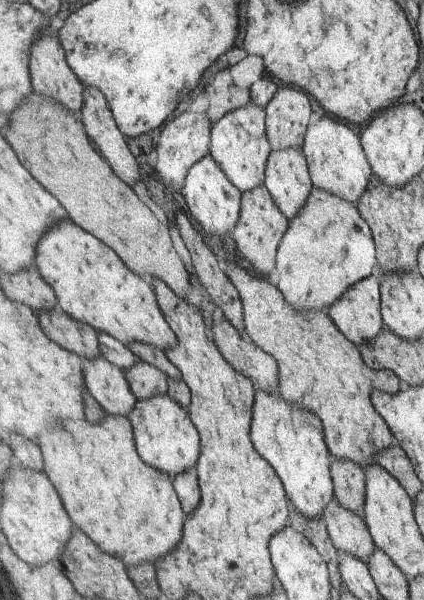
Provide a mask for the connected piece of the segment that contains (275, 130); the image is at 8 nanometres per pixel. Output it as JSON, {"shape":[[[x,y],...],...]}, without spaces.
{"shape":[[[287,84],[277,90],[266,107],[266,127],[273,150],[302,148],[313,117],[305,90]]]}

